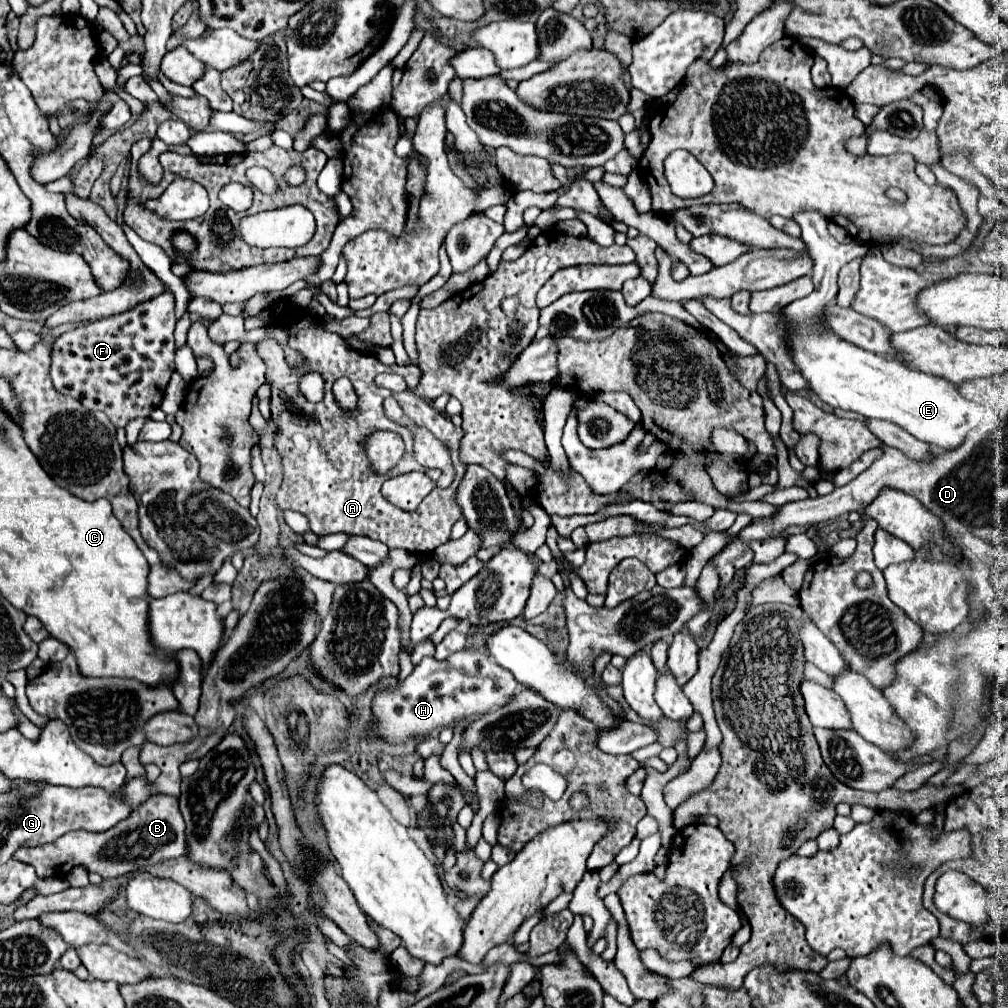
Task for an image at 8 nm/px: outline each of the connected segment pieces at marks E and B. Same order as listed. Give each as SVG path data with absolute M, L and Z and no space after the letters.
M798 213L794 219L802 227L802 241L814 259L814 291L808 297L782 309L782 313L790 325L790 355L796 361L800 373L810 381L810 389L836 409L848 409L870 419L890 421L912 433L916 439L928 445L936 445L944 451L952 451L962 445L968 431L982 421L982 405L964 399L956 385L942 377L922 373L890 357L868 353L822 327L822 309L838 293L838 271L854 257L868 253L868 247L860 245L858 241L848 245L838 243L828 233L828 221L820 217L820 213Z
M154 795L140 803L128 819L120 821L116 827L104 833L70 831L56 843L20 847L14 853L14 859L32 865L40 877L66 877L74 867L82 865L88 871L102 875L104 879L112 879L146 865L182 857L184 853L188 853L188 843L184 833L184 819L178 809L178 799L168 795Z

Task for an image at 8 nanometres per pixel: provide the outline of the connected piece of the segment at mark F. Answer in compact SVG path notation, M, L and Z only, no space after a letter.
M164 291L150 301L142 301L132 307L128 313L112 315L90 325L82 325L78 329L66 331L54 343L52 351L52 367L50 375L56 391L62 395L78 399L84 407L92 411L104 411L114 427L126 427L128 421L138 417L150 417L150 413L160 405L164 397L164 389L174 371L174 293Z

